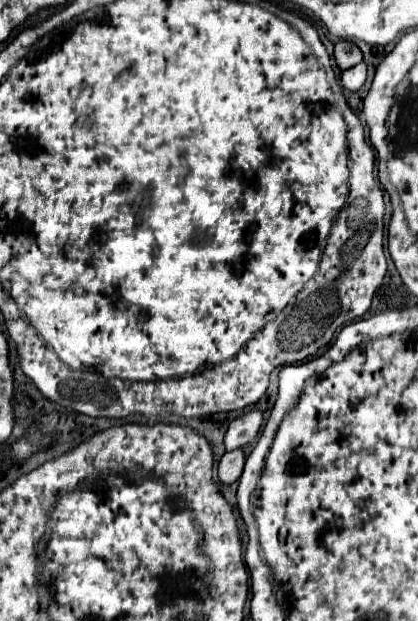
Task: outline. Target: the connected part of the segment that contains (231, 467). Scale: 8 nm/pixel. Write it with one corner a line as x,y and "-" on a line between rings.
227,451
221,461
219,461
219,467
217,467
217,475
219,475
219,481
223,485
231,485
235,483
239,477
241,477
241,471
243,471
243,463
245,463
245,455
243,451

